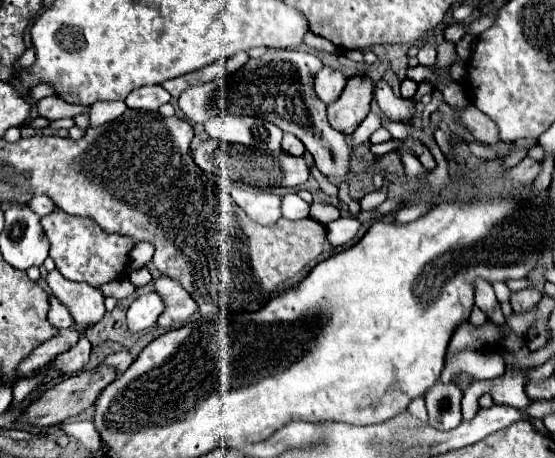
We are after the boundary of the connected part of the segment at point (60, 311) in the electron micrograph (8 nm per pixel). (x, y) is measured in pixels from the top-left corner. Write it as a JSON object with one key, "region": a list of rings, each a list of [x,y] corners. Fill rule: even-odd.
{"region":[[[55,296],[49,297],[49,304],[48,321],[50,321],[50,325],[54,325],[56,329],[64,329],[64,327],[72,325],[72,317],[70,317],[68,309]]]}

